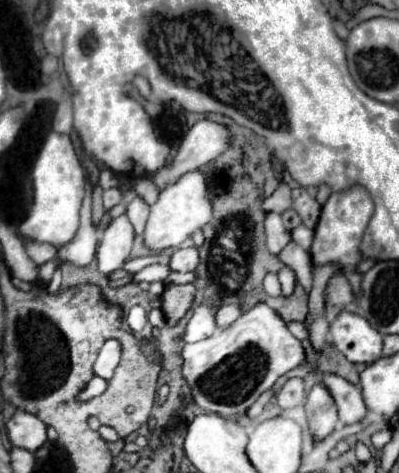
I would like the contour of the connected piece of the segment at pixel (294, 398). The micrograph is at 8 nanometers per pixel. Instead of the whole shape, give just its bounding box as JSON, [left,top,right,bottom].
[275,379,305,409]

